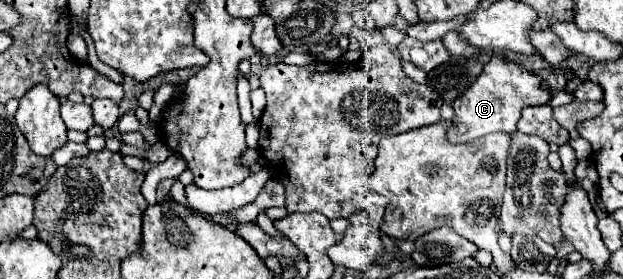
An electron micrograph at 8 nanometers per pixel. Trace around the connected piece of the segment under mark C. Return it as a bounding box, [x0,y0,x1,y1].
[448,56,550,144]

